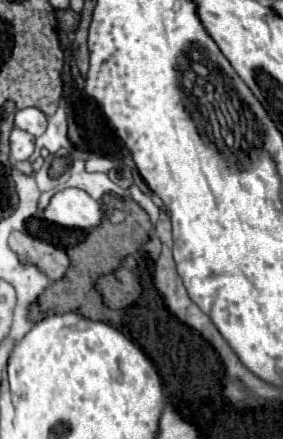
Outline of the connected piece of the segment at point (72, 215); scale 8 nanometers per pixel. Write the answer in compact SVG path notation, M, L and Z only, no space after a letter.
M63 189L55 193L43 211L43 217L61 227L97 227L103 209L81 189Z

